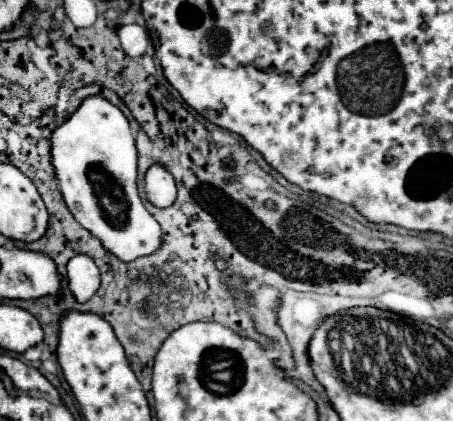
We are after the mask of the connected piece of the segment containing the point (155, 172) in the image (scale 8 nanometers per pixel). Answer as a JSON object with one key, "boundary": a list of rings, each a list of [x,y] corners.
{"boundary":[[[151,166],[149,172],[145,174],[145,196],[147,200],[157,206],[157,208],[167,208],[175,202],[177,198],[177,188],[175,188],[175,178],[165,166]]]}

